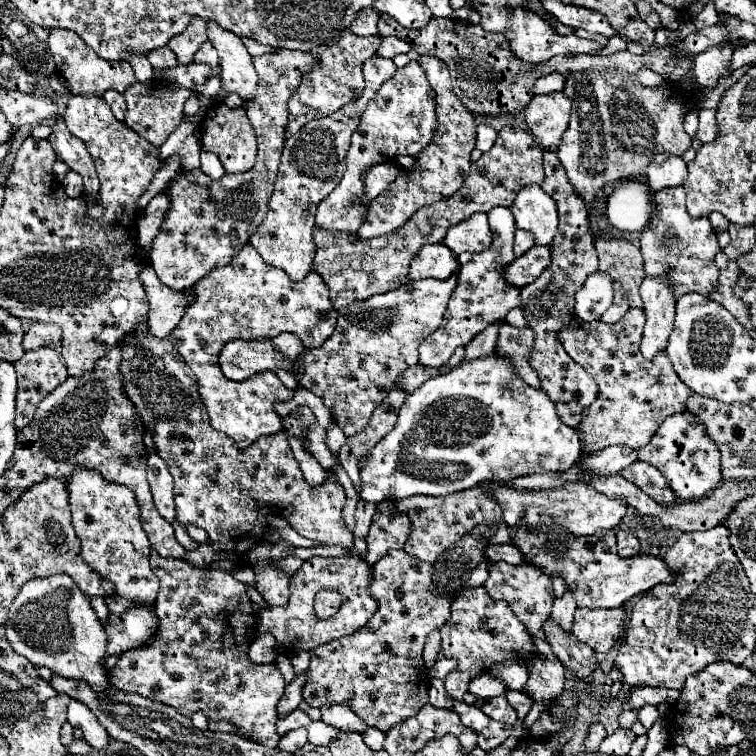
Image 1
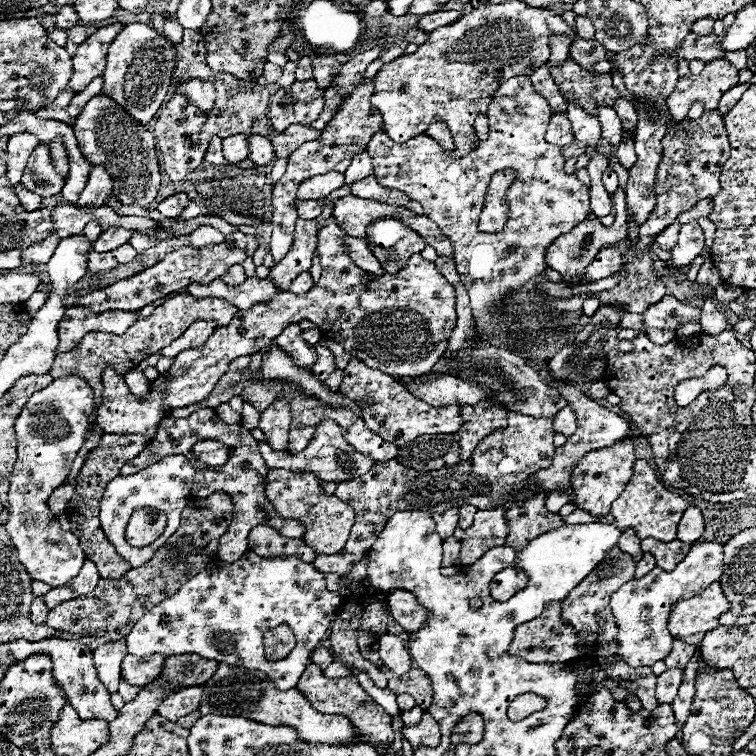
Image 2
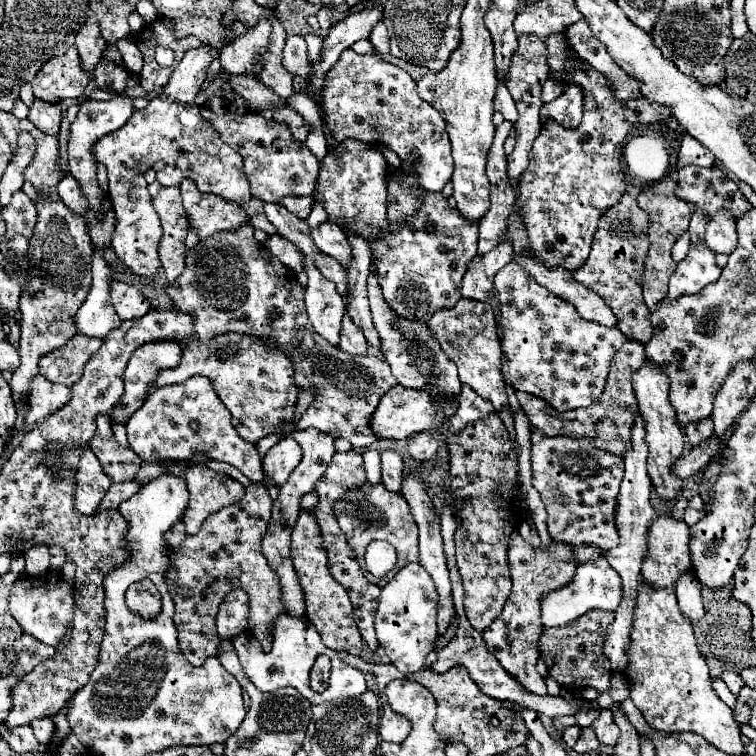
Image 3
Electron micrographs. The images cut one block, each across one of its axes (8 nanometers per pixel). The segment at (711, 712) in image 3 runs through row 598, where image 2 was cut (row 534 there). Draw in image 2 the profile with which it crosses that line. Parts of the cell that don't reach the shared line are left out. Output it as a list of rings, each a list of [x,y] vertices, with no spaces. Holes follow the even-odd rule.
[[[636,460],[634,462],[634,474],[630,482],[626,484],[624,492],[618,496],[618,500],[612,504],[612,514],[614,514],[614,524],[624,532],[626,528],[634,528],[638,538],[656,538],[662,542],[676,540],[676,530],[678,522],[682,518],[682,512],[690,504],[680,498],[678,494],[672,494],[666,490],[660,480],[656,478],[652,466],[646,460]]]

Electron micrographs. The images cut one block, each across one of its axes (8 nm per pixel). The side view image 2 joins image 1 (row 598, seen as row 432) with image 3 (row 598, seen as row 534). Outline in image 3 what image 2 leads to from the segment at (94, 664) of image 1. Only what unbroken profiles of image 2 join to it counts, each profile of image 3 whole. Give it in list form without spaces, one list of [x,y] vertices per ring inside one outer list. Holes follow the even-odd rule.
[[[48,570],[40,576],[24,576],[16,580],[10,592],[10,612],[18,620],[24,632],[34,636],[36,640],[58,646],[58,642],[66,636],[66,630],[74,618],[74,594],[72,582],[62,576],[62,572]]]

